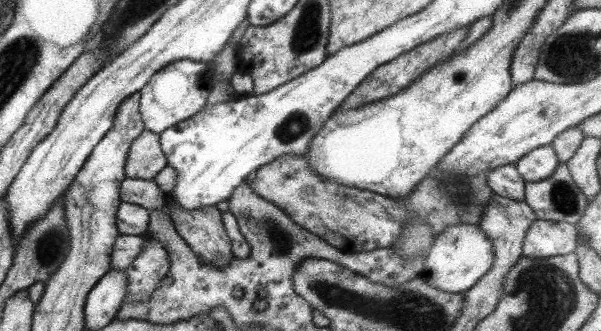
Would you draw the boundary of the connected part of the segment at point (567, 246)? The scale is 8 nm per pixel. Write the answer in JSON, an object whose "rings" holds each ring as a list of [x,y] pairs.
{"rings":[[[536,219],[527,229],[521,252],[531,258],[554,257],[572,253],[577,244],[575,224]]]}

